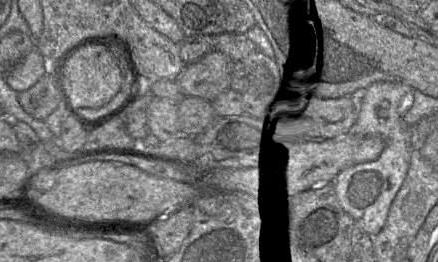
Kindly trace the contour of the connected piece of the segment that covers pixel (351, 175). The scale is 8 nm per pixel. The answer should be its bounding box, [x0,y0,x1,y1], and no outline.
[333,81,415,236]

